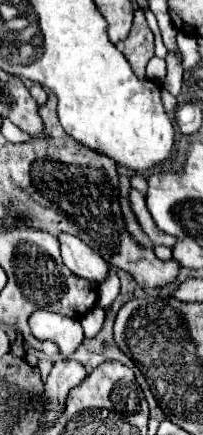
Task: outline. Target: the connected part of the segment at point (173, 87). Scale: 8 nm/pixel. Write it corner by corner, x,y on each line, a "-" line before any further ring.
166,56
166,64
168,64
168,74
166,74
166,80
164,80
164,88
172,94
172,96
178,96
180,92
180,86
182,86
182,76
184,76
184,70
180,66
180,56

